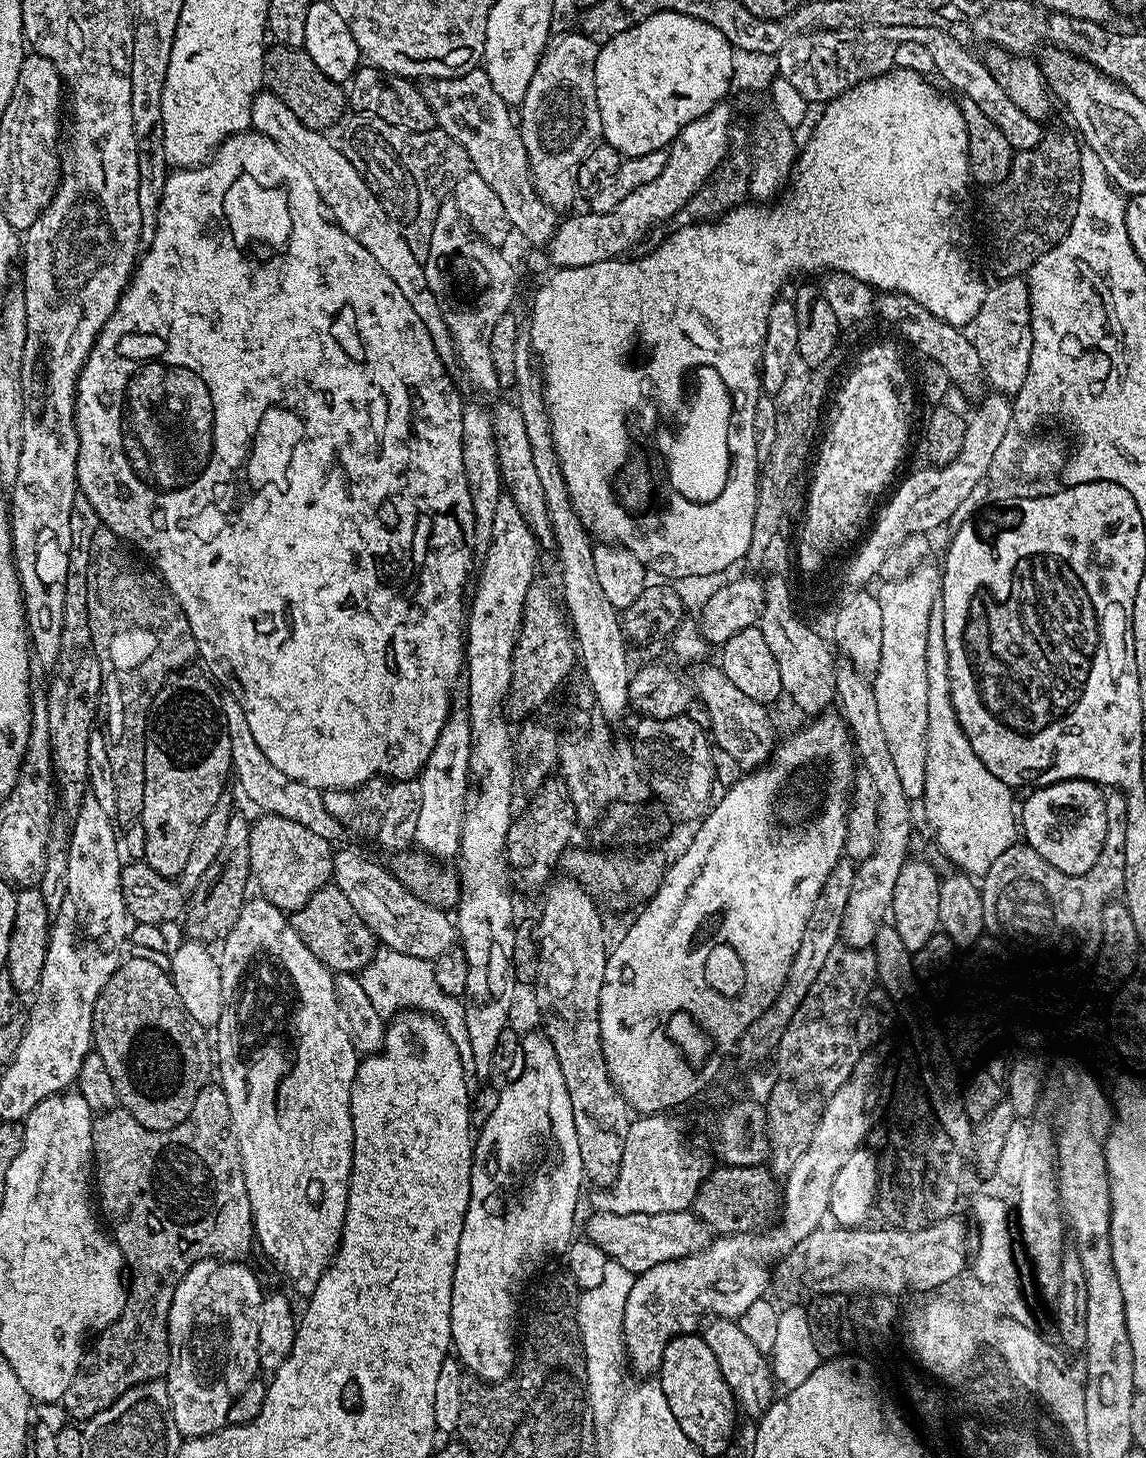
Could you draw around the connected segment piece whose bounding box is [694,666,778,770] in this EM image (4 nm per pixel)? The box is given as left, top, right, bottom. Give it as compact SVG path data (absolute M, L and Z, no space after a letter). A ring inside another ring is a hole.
M718 666L697 670L694 692L709 711L710 736L716 746L726 750L744 770L751 770L767 761L778 743L778 735L772 729L769 709L765 705L742 694L742 690L738 690L738 686L734 686Z

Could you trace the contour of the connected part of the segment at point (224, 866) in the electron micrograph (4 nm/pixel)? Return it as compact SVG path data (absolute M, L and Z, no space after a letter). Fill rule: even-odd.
M233 814L229 818L222 850L219 850L213 864L190 893L192 901L189 904L187 901L186 915L182 920L182 925L184 924L185 930L188 931L187 939L201 942L209 942L208 940L223 942L230 934L234 922L238 922L240 908L246 899L244 891L247 890L248 884L250 888L249 827L249 817Z

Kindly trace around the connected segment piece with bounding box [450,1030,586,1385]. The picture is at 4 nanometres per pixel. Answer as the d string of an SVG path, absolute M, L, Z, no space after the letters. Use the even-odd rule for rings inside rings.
M536 1030L536 1032L528 1032L524 1036L524 1041L520 1044L520 1052L524 1055L524 1069L521 1070L520 1076L516 1076L504 1089L500 1092L500 1097L496 1100L496 1105L492 1108L492 1113L484 1120L484 1125L479 1125L478 1135L474 1140L474 1147L472 1149L472 1177L470 1178L470 1202L468 1203L468 1209L466 1210L466 1218L464 1219L464 1225L462 1226L462 1238L458 1238L458 1258L456 1259L456 1265L454 1266L454 1282L452 1283L452 1297L450 1298L450 1330L452 1331L452 1348L454 1349L454 1356L460 1362L461 1365L467 1371L472 1371L474 1375L481 1376L479 1378L485 1385L498 1384L504 1377L509 1376L513 1370L514 1364L514 1340L512 1344L512 1331L517 1331L518 1328L518 1312L516 1316L516 1303L520 1300L520 1291L524 1288L524 1283L547 1262L551 1256L567 1253L569 1244L574 1239L574 1233L572 1233L572 1223L576 1220L576 1203L580 1200L580 1183L585 1183L586 1177L584 1174L584 1167L582 1166L582 1158L580 1157L580 1151L578 1150L578 1130L574 1126L574 1110L570 1106L570 1094L566 1094L566 1078L562 1078L562 1066L558 1066L558 1054L554 1054L554 1046L544 1036L543 1031Z

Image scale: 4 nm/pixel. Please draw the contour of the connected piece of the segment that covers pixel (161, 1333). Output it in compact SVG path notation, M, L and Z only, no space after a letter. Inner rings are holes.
M209 1082L204 1085L203 1090L198 1094L190 1114L178 1126L174 1126L165 1132L150 1130L136 1121L130 1113L123 1110L101 1112L92 1122L92 1158L94 1161L94 1188L98 1193L98 1208L103 1219L108 1219L107 1227L110 1235L115 1240L118 1250L124 1255L124 1266L126 1269L126 1295L124 1297L124 1309L117 1320L108 1328L103 1329L95 1337L96 1345L89 1347L84 1353L84 1361L74 1374L74 1382L66 1386L66 1394L62 1401L62 1408L65 1408L76 1422L89 1420L96 1412L106 1410L126 1390L130 1390L139 1384L145 1384L151 1380L164 1380L168 1375L168 1315L170 1314L170 1302L174 1298L174 1290L178 1290L178 1282L194 1266L203 1260L230 1260L240 1262L245 1259L251 1248L254 1248L254 1229L252 1227L252 1207L250 1198L246 1194L246 1182L244 1171L240 1161L240 1147L236 1141L234 1121L230 1118L230 1102L226 1102L226 1094L219 1083Z

